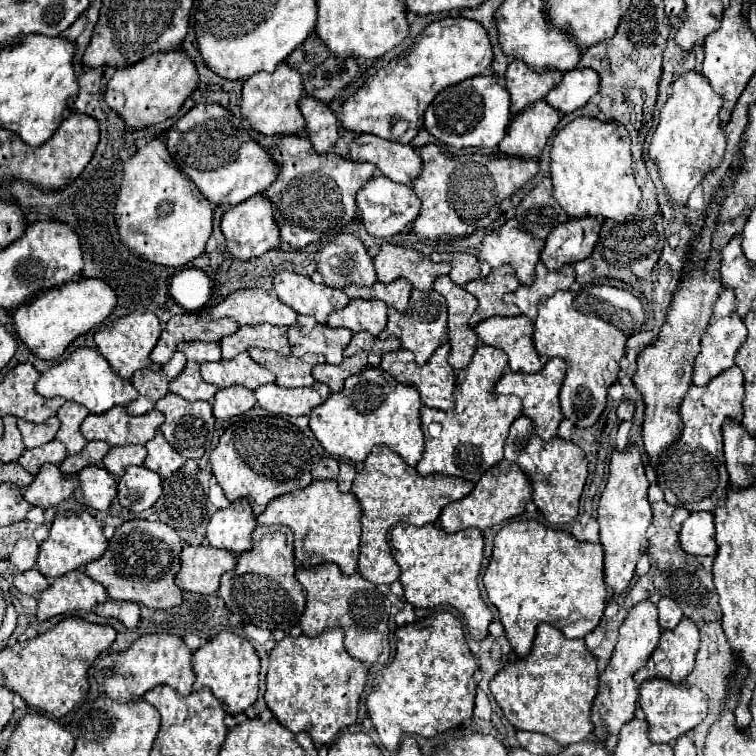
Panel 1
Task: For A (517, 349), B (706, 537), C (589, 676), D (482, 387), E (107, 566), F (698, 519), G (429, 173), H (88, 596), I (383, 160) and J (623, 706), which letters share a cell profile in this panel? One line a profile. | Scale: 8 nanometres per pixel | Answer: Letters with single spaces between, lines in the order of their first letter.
A
B F
C
D
E
G
H
I
J

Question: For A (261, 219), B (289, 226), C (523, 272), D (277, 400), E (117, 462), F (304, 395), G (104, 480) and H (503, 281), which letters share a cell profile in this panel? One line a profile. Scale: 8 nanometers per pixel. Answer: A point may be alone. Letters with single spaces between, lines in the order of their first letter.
A
B
C
D F
E
G
H

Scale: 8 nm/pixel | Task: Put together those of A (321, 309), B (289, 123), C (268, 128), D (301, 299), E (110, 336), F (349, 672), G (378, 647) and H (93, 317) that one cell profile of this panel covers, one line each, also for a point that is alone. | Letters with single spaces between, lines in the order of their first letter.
A D
B C
E
F
G
H

